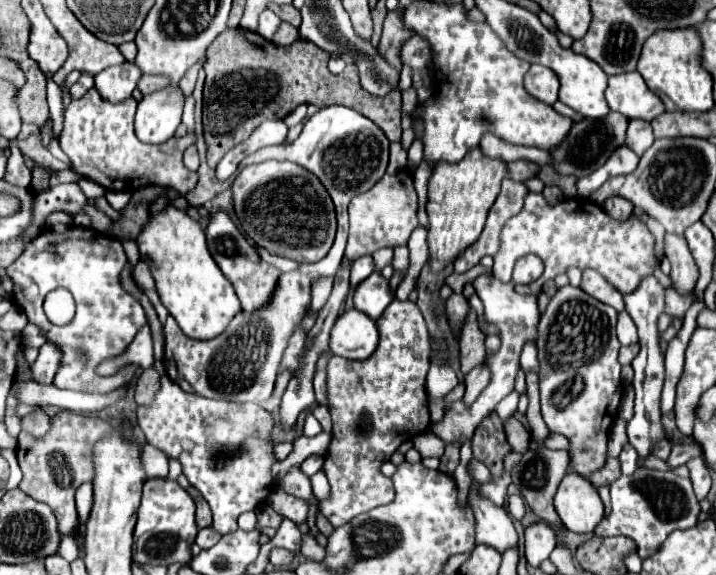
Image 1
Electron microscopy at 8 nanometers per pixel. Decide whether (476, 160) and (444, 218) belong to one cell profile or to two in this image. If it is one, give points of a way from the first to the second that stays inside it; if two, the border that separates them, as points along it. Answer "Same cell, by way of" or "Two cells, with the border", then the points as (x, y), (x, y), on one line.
Same cell, by way of (455, 188)

